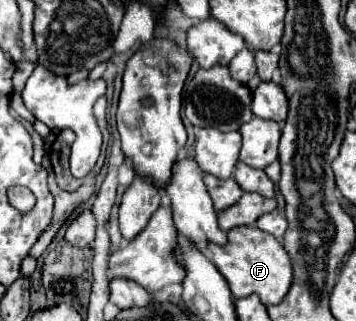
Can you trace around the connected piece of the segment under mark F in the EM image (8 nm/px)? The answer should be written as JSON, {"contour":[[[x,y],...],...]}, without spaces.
{"contour":[[[234,227],[228,231],[228,245],[218,247],[210,243],[208,249],[212,253],[214,265],[218,267],[222,277],[228,281],[234,299],[258,293],[264,305],[272,305],[272,303],[280,303],[290,291],[290,285],[292,285],[290,257],[282,241],[278,241],[276,237],[270,237],[258,227]]]}

